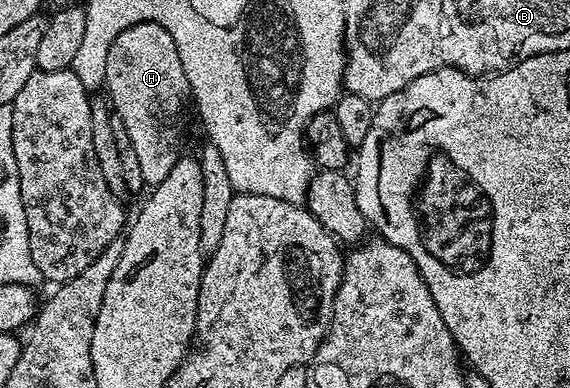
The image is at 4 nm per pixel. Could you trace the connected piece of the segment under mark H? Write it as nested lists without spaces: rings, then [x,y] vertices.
[[[136,23],[123,29],[107,53],[104,86],[109,87],[112,110],[123,121],[127,137],[131,137],[131,149],[135,149],[139,169],[143,169],[143,181],[146,185],[161,183],[179,157],[181,114],[189,89],[171,33],[157,23]]]

